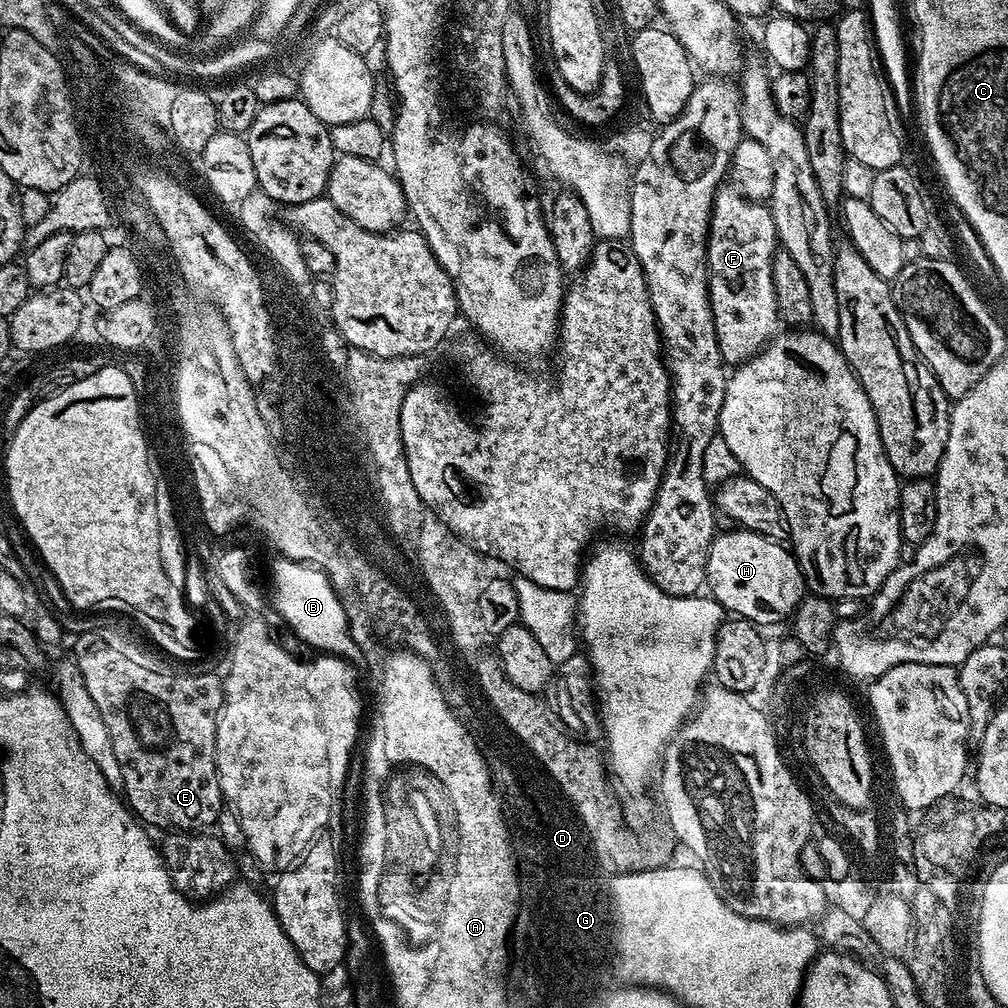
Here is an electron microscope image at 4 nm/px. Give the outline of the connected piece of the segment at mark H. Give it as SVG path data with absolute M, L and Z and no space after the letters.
M721 531L710 546L706 588L711 599L721 604L725 613L742 620L751 620L757 626L780 624L783 620L785 623L806 595L804 573L795 555L781 541L771 540L757 532L732 531L736 532Z

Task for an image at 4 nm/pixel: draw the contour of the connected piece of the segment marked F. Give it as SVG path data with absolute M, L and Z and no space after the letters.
M721 186L717 188L716 195L712 198L712 217L708 222L708 297L710 298L710 306L714 314L714 330L718 334L718 346L720 347L720 353L725 365L735 366L737 364L744 364L752 356L758 355L764 348L764 345L773 336L777 335L778 329L781 327L780 307L774 294L774 278L772 277L772 259L776 251L778 251L778 241L771 207L767 203L758 200L748 200L741 194L739 188L735 186Z

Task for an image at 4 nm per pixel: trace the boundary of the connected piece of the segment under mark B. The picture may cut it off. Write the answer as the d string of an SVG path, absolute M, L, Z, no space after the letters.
M276 556L271 562L272 604L295 634L315 651L336 655L355 667L363 667L363 652L357 644L348 616L331 577L317 565Z

